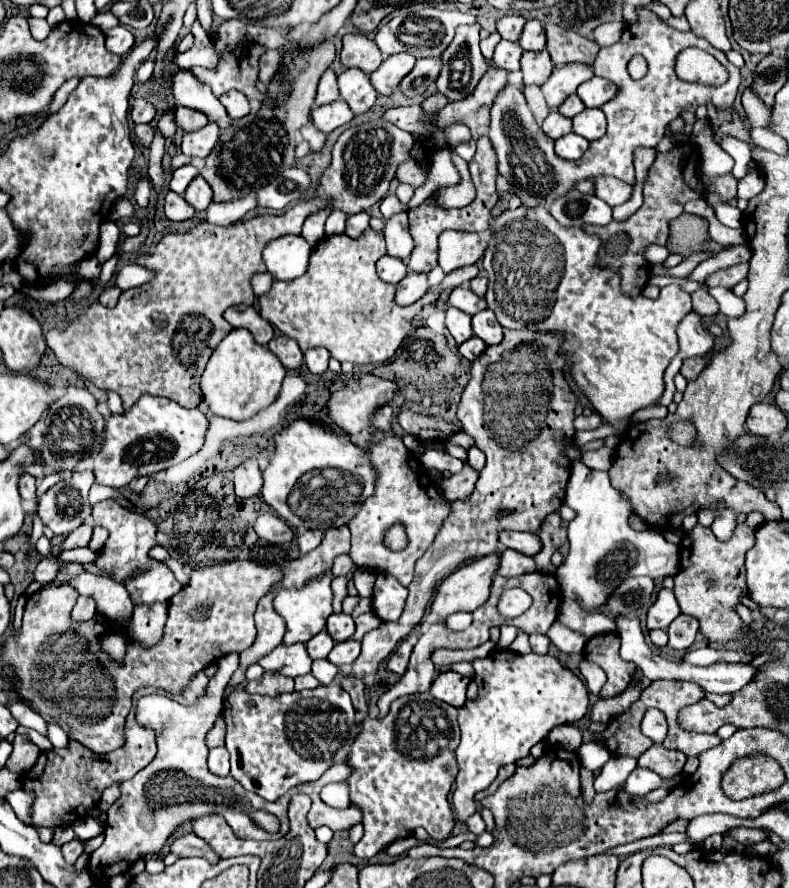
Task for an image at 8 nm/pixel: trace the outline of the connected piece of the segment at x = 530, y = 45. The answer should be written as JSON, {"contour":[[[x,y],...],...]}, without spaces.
{"contour":[[[528,20],[522,34],[520,34],[520,40],[518,44],[524,48],[524,50],[532,50],[532,52],[538,52],[538,50],[544,50],[544,44],[546,44],[546,34],[544,34],[544,26],[540,20]]]}

